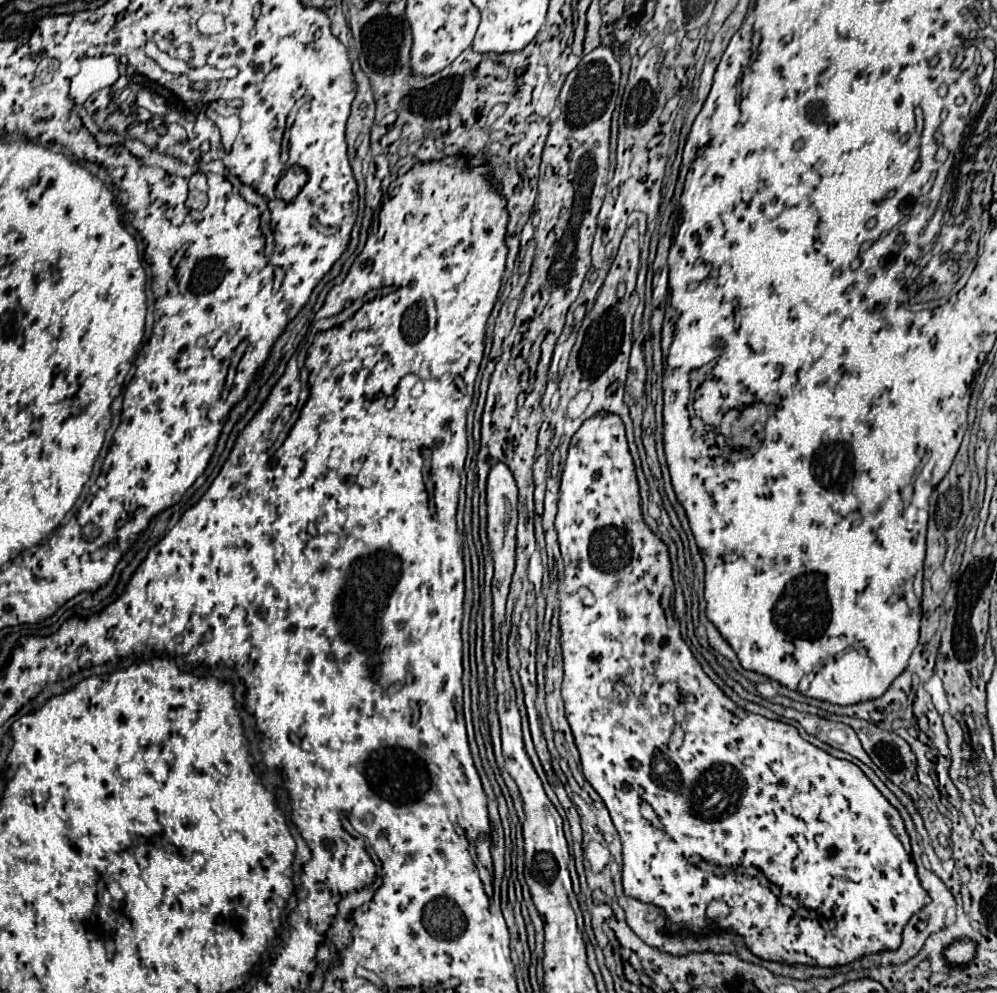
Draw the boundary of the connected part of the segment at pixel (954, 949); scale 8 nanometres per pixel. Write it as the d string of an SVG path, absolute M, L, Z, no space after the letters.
M960 938L944 950L944 958L948 958L948 964L952 968L964 968L972 958L976 958L976 942L968 942L968 938Z

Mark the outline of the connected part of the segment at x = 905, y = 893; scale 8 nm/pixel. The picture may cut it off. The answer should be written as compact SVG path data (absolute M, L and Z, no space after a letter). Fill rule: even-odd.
M594 414L592 418L584 420L584 424L572 436L572 442L570 442L570 448L568 448L568 458L566 458L564 472L562 472L562 486L559 489L556 532L558 532L560 552L562 552L562 558L564 558L564 580L558 586L558 596L560 596L560 632L562 632L560 642L562 642L564 668L562 698L565 714L568 722L570 722L572 734L576 738L576 746L580 750L584 776L592 784L592 788L600 794L606 808L610 810L612 822L614 822L614 826L620 834L622 844L624 844L624 852L622 852L624 894L628 894L630 898L636 898L640 902L654 904L654 906L662 908L664 916L666 916L664 930L662 930L664 934L692 934L696 938L704 936L704 932L712 934L710 928L704 922L706 906L712 900L724 900L730 908L730 914L726 918L718 920L716 930L722 930L722 932L728 930L728 932L734 932L734 934L742 936L748 950L754 956L758 956L760 960L770 960L770 962L780 962L780 964L804 964L804 966L836 968L836 966L850 964L850 962L860 960L860 958L870 956L870 954L878 954L878 952L884 952L884 950L896 950L900 946L902 930L908 924L908 920L912 918L912 914L916 914L916 910L924 908L930 902L928 892L922 888L922 884L918 880L916 864L912 862L912 852L910 852L910 836L906 834L904 820L902 820L900 812L882 796L882 792L868 780L868 776L854 762L838 760L838 758L830 756L828 752L816 748L814 744L806 742L792 724L784 724L784 722L778 722L778 720L768 720L760 714L744 712L738 704L734 704L700 668L692 650L688 648L688 644L680 636L680 626L676 626L676 624L668 626L668 620L664 618L664 610L660 610L660 598L662 598L662 590L666 586L666 578L672 578L672 564L670 564L670 556L668 556L668 546L646 526L646 522L642 518L636 470L634 470L634 462L632 462L632 456L630 456L630 450L628 450L624 424L620 422L620 418L616 418L616 414ZM582 588L590 590L590 594L594 596L592 606L582 604L582 598L580 598ZM646 676L654 676L654 684L650 686L648 692L642 690L642 682L644 682ZM678 698L686 700L684 702L686 716L680 724L680 728L684 732L684 742L682 742L680 748L672 750L668 746L668 742L670 742L670 736L676 728L676 720L674 720L672 710L678 706ZM638 788L644 790L642 798L646 798L646 802L652 804L660 824L666 830L666 836L660 834L660 830L654 830L654 826L640 816ZM692 854L698 854L704 862L714 864L718 868L728 868L728 870L736 868L736 866L758 868L770 884L776 884L780 888L780 894L792 896L798 902L798 906L802 906L810 912L816 912L818 916L822 916L826 920L836 920L836 928L826 932L820 926L818 920L794 916L794 912L788 906L778 904L778 896L772 894L770 888L760 888L758 880L754 880L746 874L738 876L734 872L728 872L726 876L714 876L712 872L704 872L700 868L690 866L686 862L686 856L692 856Z

